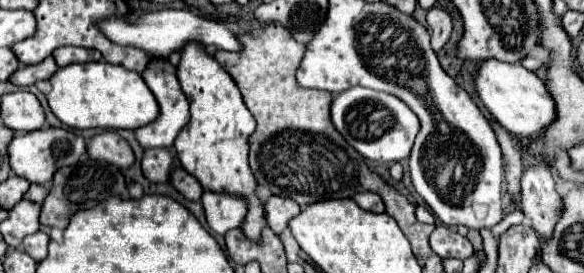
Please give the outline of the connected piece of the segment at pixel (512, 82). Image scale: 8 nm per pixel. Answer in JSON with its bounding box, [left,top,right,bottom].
[475,59,557,137]

